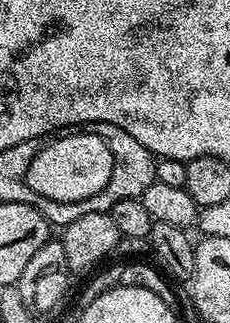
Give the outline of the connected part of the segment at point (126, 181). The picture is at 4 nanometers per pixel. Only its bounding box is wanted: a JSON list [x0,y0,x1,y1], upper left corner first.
[37,124,157,226]

